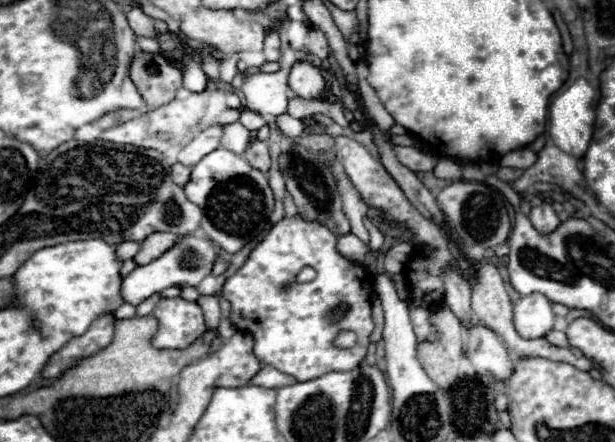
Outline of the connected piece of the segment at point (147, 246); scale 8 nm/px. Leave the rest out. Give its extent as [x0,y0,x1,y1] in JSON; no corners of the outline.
[133,232,177,266]

